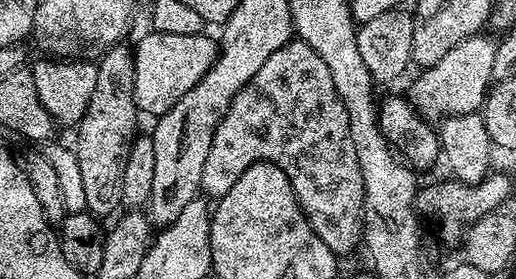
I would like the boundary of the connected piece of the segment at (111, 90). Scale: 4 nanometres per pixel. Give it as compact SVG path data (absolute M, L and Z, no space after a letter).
M124 43L116 44L99 58L98 83L94 83L94 95L90 95L90 103L74 129L74 150L78 159L79 174L82 175L83 192L86 195L85 210L96 219L105 219L104 217L108 216L111 218L121 208L122 171L126 167L130 147L138 133L133 50L129 46L127 49L126 46Z

